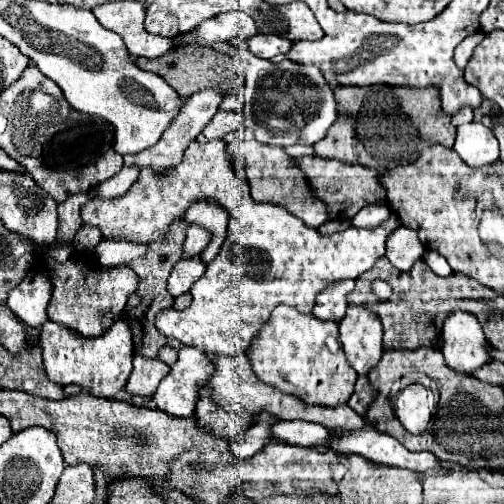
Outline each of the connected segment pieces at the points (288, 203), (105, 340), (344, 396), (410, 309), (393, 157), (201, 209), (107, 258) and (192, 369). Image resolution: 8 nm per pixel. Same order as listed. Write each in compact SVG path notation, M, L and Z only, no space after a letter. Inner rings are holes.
M244 134L240 140L226 144L226 150L230 156L242 156L246 162L246 180L250 186L250 194L256 202L270 202L278 204L308 226L322 226L326 222L326 206L308 190L304 174L298 170L298 164L284 152L284 148L268 146L262 142L256 142L252 134Z
M48 320L42 326L40 346L44 350L44 370L48 372L50 380L62 386L78 384L82 392L92 392L94 396L114 398L126 386L132 372L134 344L130 326L124 320L116 320L116 324L98 338L82 338L82 334L76 334L76 330L68 330L68 326Z
M278 306L272 312L266 328L256 334L252 346L248 348L248 358L254 374L262 382L280 388L282 392L296 394L308 404L344 404L350 398L356 382L356 372L348 364L338 340L338 324L322 322L314 314L300 314L292 308L284 310L284 306Z
M386 260L382 262L376 262L376 266L372 270L368 270L366 274L362 276L370 276L372 278L384 278L386 282L392 284L392 296L390 300L384 300L380 302L372 292L366 294L368 290L358 290L354 288L350 294L348 294L348 304L364 304L368 306L368 310L376 312L376 316L380 318L382 322L382 328L384 328L384 350L414 350L414 348L422 348L422 346L430 346L440 334L442 334L442 326L444 326L444 320L448 318L450 312L436 312L436 314L430 314L430 306L432 302L436 300L484 300L486 304L490 304L490 294L484 294L484 286L478 286L478 284L470 284L470 280L462 280L462 286L460 288L450 288L450 282L448 278L440 278L436 274L432 274L432 270L428 270L428 264L424 260L416 262L416 266L412 266L412 270L408 272L400 272L400 270L394 270Z
M340 86L336 88L340 114L328 134L313 145L315 156L340 162L360 162L362 166L386 170L410 164L434 142L452 148L456 130L440 108L438 92L394 88L394 86Z
M198 202L194 204L188 212L186 212L186 220L190 224L196 224L196 226L202 226L204 230L208 230L212 234L212 240L210 244L202 250L200 254L200 260L202 262L212 262L214 256L218 254L222 242L224 242L224 236L226 236L226 228L228 228L228 212L224 212L220 206L212 204L212 202Z
M102 240L94 252L98 254L98 262L102 266L118 266L118 264L130 264L136 258L142 258L148 252L148 246L134 244L134 242L114 242L114 240Z
M192 346L178 350L178 360L170 374L160 382L154 400L156 408L172 416L192 416L200 396L200 388L212 378L212 360Z

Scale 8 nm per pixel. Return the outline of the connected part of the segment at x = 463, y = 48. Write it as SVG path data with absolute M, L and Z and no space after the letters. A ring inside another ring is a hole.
M474 33L467 36L455 49L454 61L456 65L464 70L470 57L473 54L474 48L482 42L485 37L485 33Z

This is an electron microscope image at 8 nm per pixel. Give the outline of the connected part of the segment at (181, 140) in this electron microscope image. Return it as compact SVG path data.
M202 90L198 94L194 94L192 98L186 100L182 112L176 116L176 120L164 130L162 138L148 150L142 150L140 154L130 154L128 158L124 158L126 166L136 166L136 168L146 168L152 166L154 170L162 172L164 168L176 166L182 160L182 152L188 148L188 144L204 130L204 126L214 118L214 114L218 112L220 104L222 104L224 94L220 94L220 90Z

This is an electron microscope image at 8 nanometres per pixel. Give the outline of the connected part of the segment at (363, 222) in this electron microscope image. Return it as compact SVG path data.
M368 204L368 206L364 206L350 222L352 222L352 226L356 226L356 228L374 228L374 226L380 226L380 222L384 222L384 220L388 220L388 216L390 216L390 210L388 210L388 206L386 204Z

